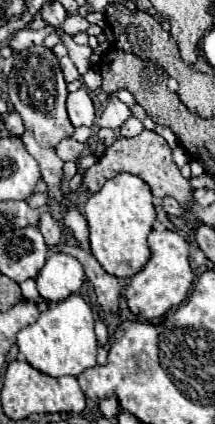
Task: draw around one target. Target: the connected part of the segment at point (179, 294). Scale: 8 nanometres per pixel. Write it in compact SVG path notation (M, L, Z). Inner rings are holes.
M151 231L147 237L147 245L151 257L147 265L129 279L127 287L123 289L123 295L127 299L127 307L131 313L143 315L145 319L151 321L185 301L193 283L193 271L189 267L187 241L175 231Z

